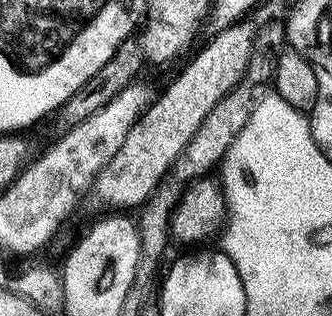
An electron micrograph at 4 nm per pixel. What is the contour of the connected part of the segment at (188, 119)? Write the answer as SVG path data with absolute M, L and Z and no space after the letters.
M242 20L216 33L212 42L180 72L179 79L152 101L125 144L121 144L121 152L95 178L93 195L101 205L108 206L111 212L135 212L150 202L168 181L178 158L189 148L206 118L245 78L256 35L257 26L251 20Z

